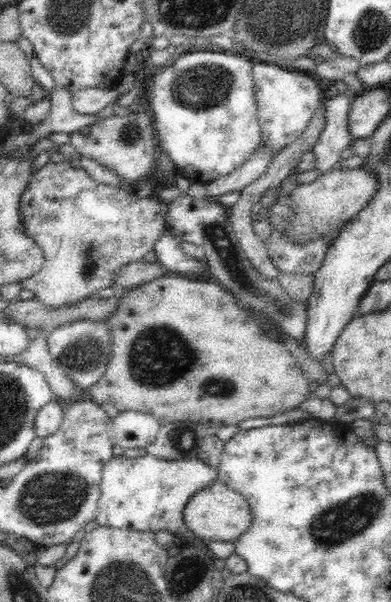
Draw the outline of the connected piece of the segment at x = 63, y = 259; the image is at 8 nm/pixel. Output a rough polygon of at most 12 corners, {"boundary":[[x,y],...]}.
{"boundary":[[47,162],[19,199],[47,310],[115,287],[166,206]]}

